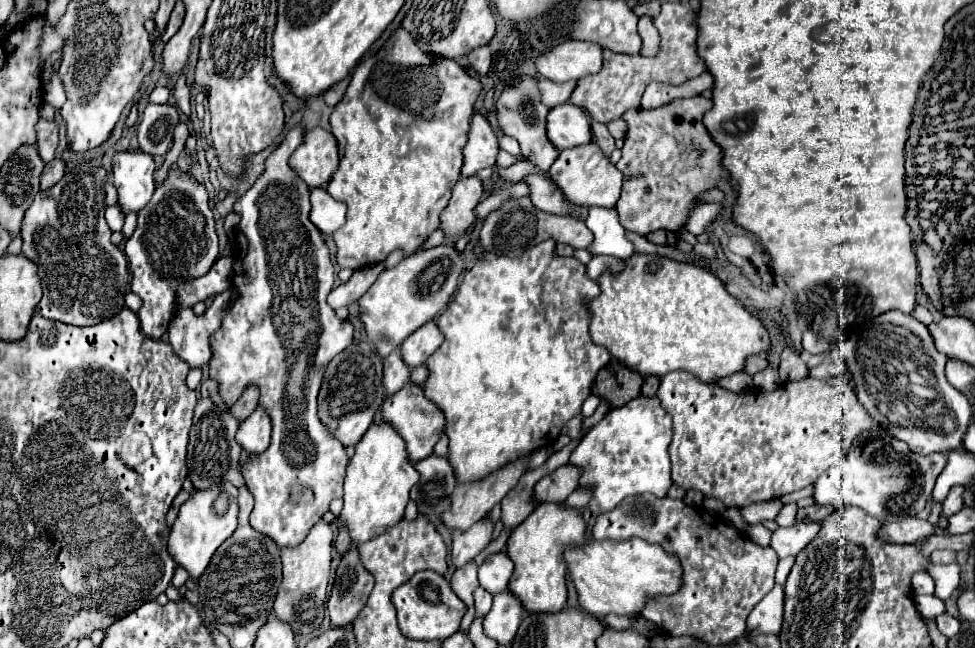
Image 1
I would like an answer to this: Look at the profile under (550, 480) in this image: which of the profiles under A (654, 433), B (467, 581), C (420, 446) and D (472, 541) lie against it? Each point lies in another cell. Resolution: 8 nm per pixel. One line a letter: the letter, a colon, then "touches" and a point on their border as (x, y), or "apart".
A: touches (580, 472)
B: apart
C: apart
D: apart

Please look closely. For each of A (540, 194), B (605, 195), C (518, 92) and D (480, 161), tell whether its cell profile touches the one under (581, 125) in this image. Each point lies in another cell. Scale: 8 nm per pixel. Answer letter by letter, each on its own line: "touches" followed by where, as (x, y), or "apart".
A: apart
B: touches (576, 146)
C: touches (546, 133)
D: apart

